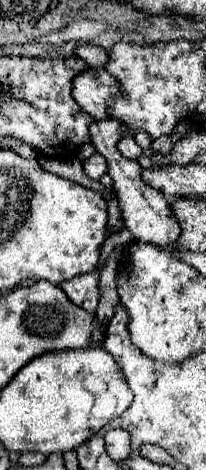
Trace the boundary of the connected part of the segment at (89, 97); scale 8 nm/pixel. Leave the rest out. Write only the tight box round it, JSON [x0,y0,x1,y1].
[71,69,119,119]

